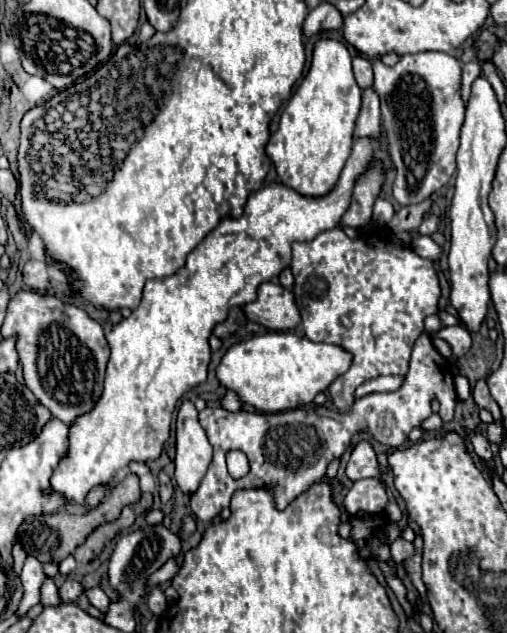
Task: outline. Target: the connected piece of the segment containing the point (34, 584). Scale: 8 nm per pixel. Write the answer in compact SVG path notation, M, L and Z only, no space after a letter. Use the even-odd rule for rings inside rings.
M28 556L22 566L22 572L20 572L20 580L24 586L24 598L18 608L18 614L24 614L28 608L32 608L34 604L40 602L40 586L44 582L44 578L46 578L46 574L42 570L42 562L38 558Z

